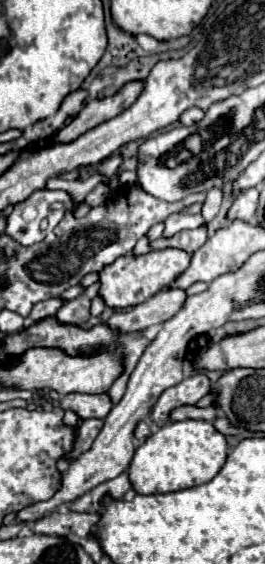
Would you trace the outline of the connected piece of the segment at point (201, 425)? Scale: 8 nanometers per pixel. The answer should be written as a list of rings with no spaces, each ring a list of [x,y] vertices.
[[[182,420],[170,422],[150,434],[134,452],[128,474],[132,488],[138,494],[162,494],[200,486],[210,482],[228,456],[228,444],[212,422],[206,420]]]

